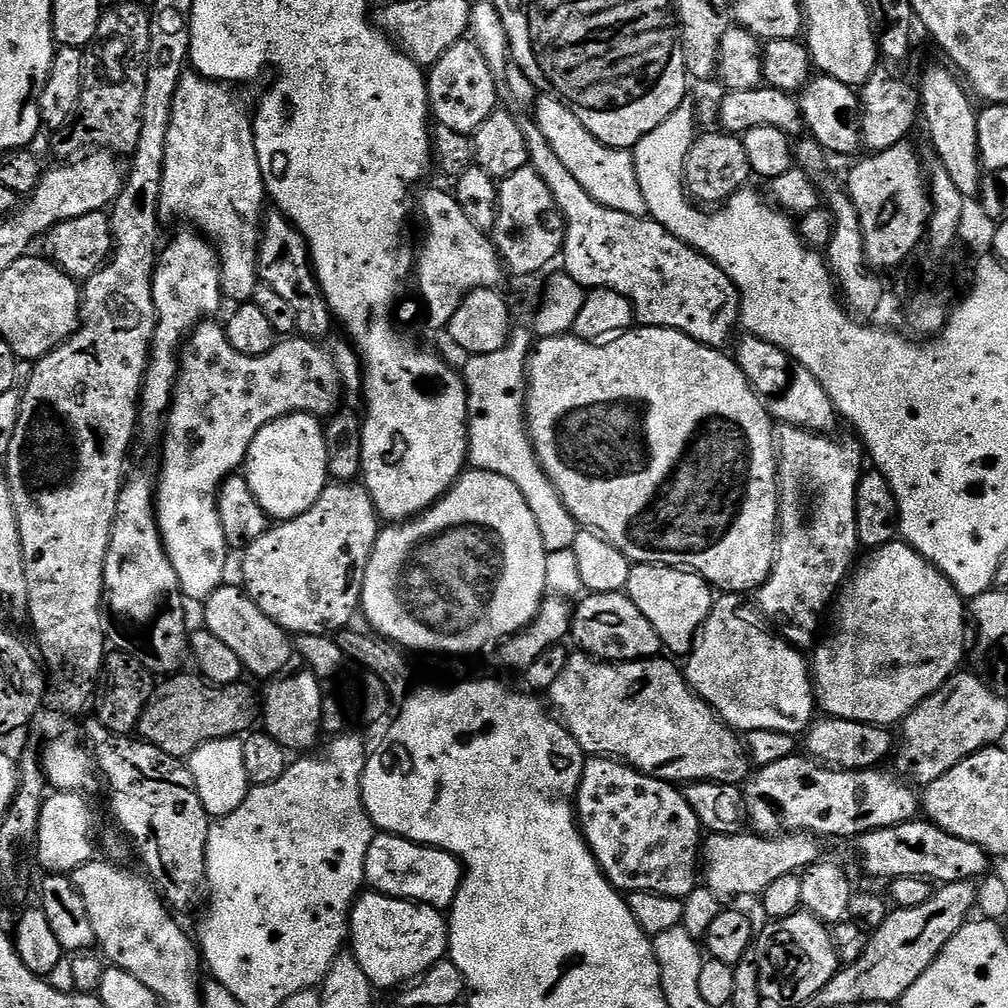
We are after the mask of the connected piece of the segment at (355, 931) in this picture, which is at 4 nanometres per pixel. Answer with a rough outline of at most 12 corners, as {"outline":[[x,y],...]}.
{"outline":[[368,890],[350,952],[373,989],[399,989],[448,956],[429,904]]}

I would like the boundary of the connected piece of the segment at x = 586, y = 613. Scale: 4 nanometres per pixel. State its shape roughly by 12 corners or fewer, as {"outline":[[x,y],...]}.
{"outline":[[624,592],[585,595],[571,639],[605,662],[650,660],[662,645]]}

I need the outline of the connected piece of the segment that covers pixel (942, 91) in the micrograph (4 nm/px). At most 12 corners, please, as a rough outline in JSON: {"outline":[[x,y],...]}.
{"outline":[[959,79],[918,83],[935,159],[966,198],[980,191],[977,109]]}

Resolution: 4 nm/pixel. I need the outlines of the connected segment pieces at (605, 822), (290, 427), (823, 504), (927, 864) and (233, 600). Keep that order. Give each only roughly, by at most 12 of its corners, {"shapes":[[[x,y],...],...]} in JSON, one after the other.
{"shapes":[[[593,756],[574,803],[621,893],[683,900],[702,825],[675,783]],[[291,412],[262,426],[242,465],[273,521],[328,487],[325,425]],[[780,424],[776,560],[755,596],[817,643],[858,560],[855,439]],[[924,818],[867,832],[861,866],[888,882],[988,876],[982,846]],[[243,587],[203,601],[203,627],[245,673],[279,677],[293,637]]]}

